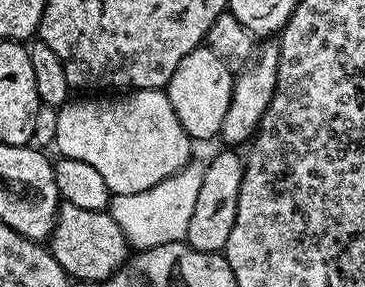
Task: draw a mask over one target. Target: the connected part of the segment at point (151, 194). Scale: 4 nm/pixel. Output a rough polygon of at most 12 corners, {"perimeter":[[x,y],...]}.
{"perimeter":[[184,165],[107,211],[138,250],[184,241],[204,168]]}

